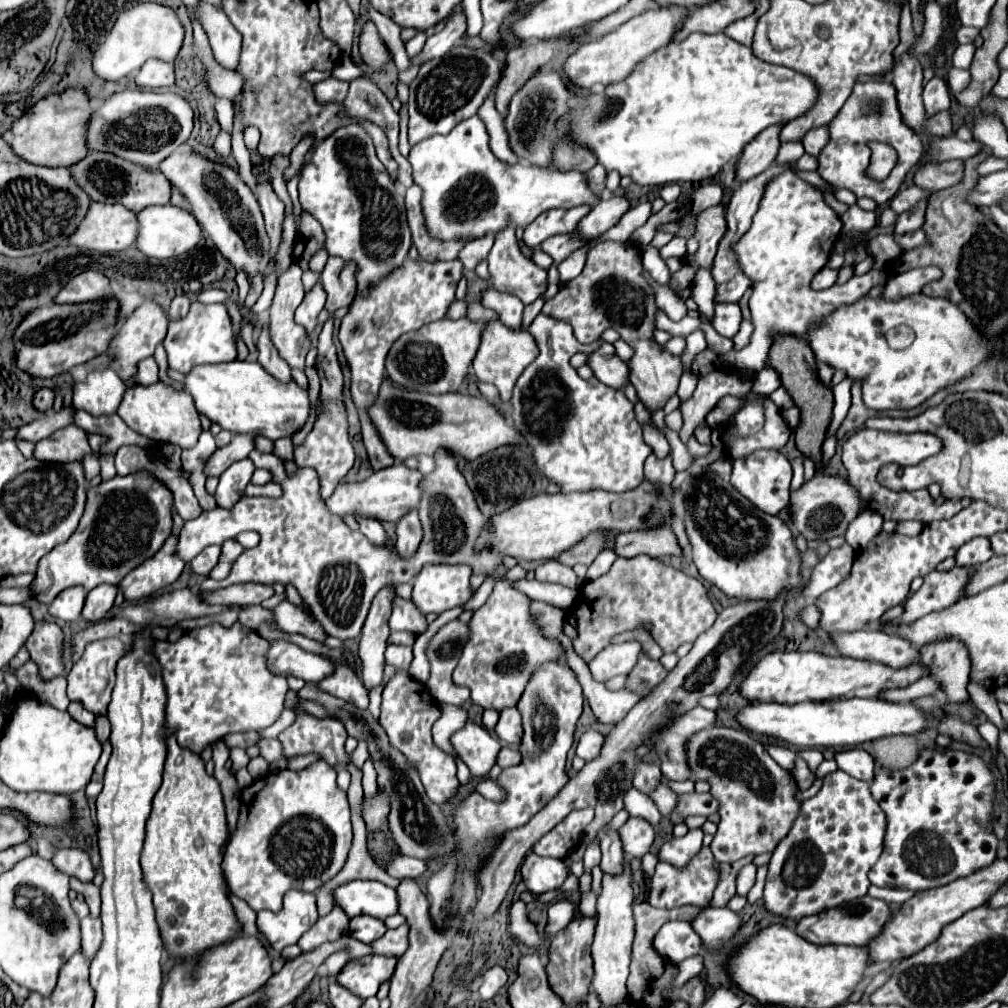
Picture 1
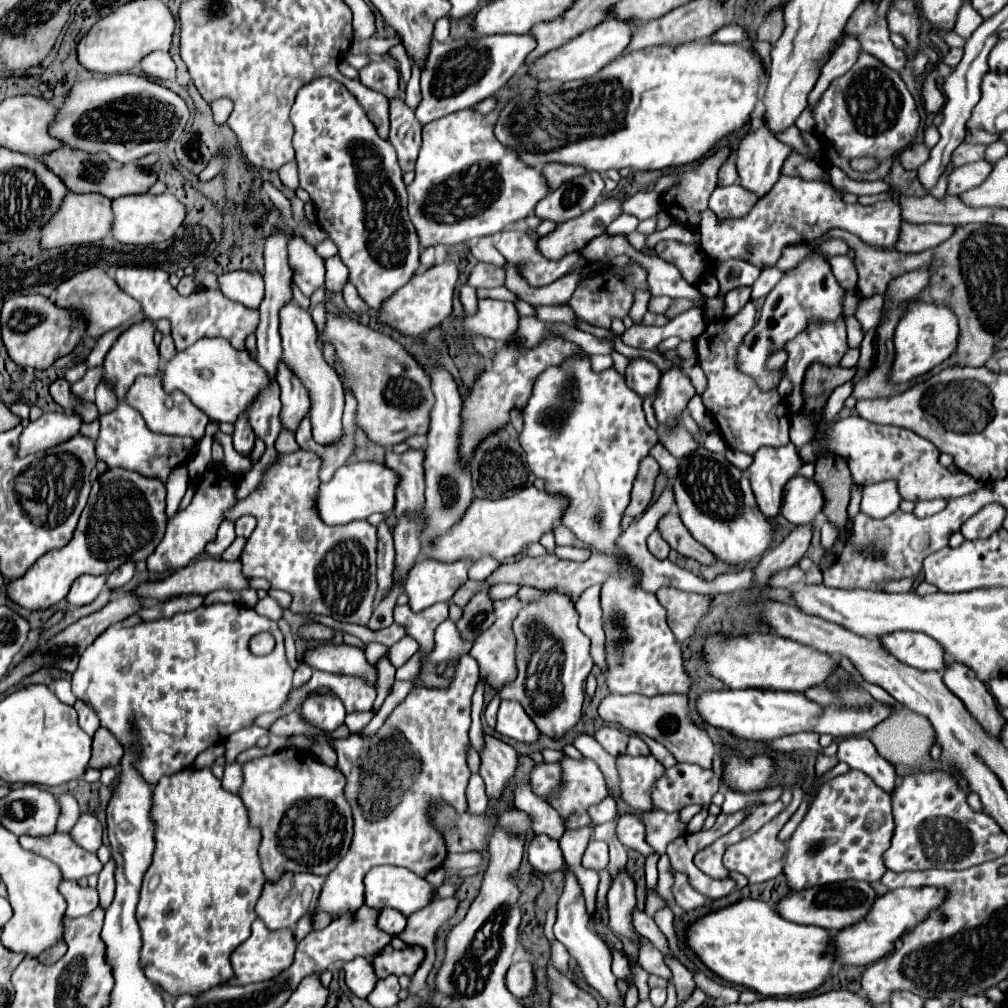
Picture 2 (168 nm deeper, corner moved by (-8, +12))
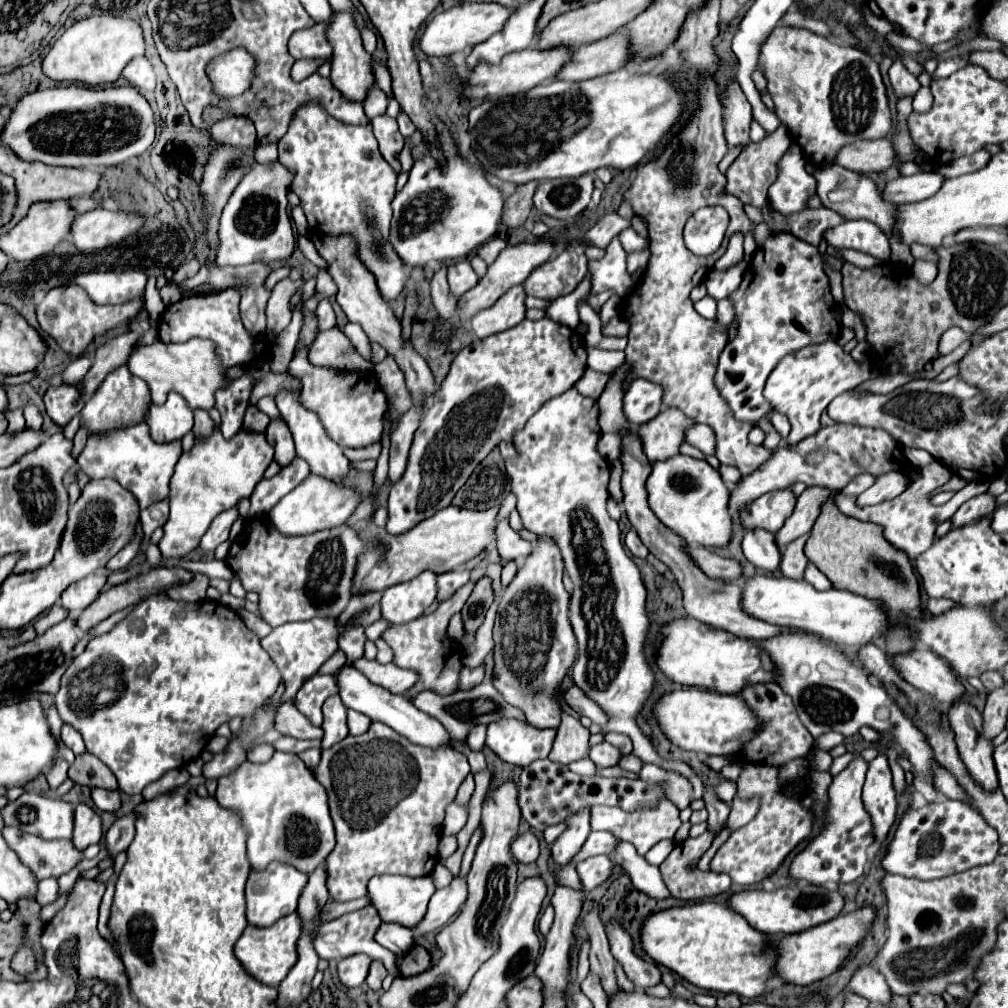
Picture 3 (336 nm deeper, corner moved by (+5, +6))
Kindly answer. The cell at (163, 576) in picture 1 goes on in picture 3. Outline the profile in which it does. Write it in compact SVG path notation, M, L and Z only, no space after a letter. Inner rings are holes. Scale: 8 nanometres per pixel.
M214 428L214 434L206 442L196 440L194 448L184 452L178 460L170 480L170 516L160 540L162 558L184 558L196 550L212 520L252 494L272 458L274 450L268 446L264 434L248 434L240 430L232 440L224 440L220 430Z

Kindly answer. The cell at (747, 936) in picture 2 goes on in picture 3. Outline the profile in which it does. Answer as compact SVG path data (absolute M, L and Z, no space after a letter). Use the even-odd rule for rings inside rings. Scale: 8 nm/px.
M712 900L652 914L642 926L642 946L658 964L680 974L694 986L746 998L770 992L768 982L774 978L780 956L774 936L752 930L744 916Z

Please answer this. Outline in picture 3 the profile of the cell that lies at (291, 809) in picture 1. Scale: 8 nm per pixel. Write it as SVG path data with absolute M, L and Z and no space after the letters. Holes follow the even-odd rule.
M274 752L274 756L264 764L244 762L232 774L218 778L216 802L224 808L234 808L242 814L242 820L248 824L248 860L254 870L266 870L270 862L280 862L288 866L296 866L296 870L304 874L312 874L316 866L320 866L334 844L334 824L328 810L328 796L324 786L314 778L312 770L296 754Z

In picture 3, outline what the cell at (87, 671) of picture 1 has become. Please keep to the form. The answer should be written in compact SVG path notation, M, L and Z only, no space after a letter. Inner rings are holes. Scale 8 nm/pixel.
M160 594L160 596L150 596L150 598L142 600L128 618L124 618L120 624L116 624L110 632L96 636L88 642L86 650L74 658L74 662L62 676L62 686L60 686L60 692L56 694L56 708L62 716L62 720L72 724L82 734L82 738L86 742L86 750L96 754L114 772L114 776L118 778L120 790L126 794L142 794L142 790L148 784L160 780L168 770L186 766L188 760L196 758L202 752L202 748L206 746L206 742L214 736L218 726L230 722L236 716L252 718L252 714L256 714L256 710L260 710L260 706L264 706L264 702L276 692L278 684L280 684L280 672L276 670L276 664L268 658L268 652L260 646L260 636L256 636L244 624L240 614L236 614L222 602L204 600L204 602L186 604L186 602L174 602L166 594Z

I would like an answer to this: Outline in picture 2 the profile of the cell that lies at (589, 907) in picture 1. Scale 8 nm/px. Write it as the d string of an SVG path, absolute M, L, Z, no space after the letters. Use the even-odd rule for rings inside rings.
M642 936L638 962L649 974L665 979L669 979L672 976L670 968L665 963L663 954L661 954L649 940Z

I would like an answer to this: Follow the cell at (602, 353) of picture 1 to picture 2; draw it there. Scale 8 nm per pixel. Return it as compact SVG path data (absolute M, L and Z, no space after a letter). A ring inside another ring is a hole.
M635 358L631 360L625 372L625 380L627 380L627 386L635 390L641 398L649 398L649 396L655 396L659 390L661 372L653 362L645 358Z

